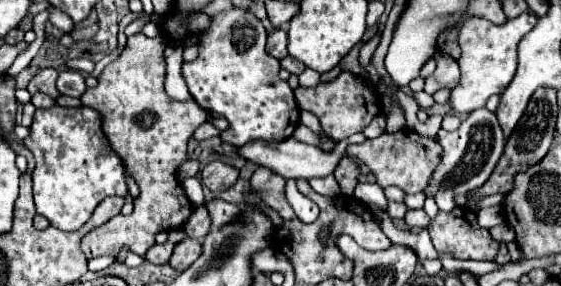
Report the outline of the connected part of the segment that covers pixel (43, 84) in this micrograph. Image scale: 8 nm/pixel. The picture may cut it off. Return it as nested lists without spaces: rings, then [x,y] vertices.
[[[40,69],[34,79],[30,81],[28,85],[28,91],[30,93],[36,93],[36,91],[44,91],[48,93],[52,99],[58,99],[60,93],[56,89],[56,77],[58,77],[58,71],[56,69]]]

